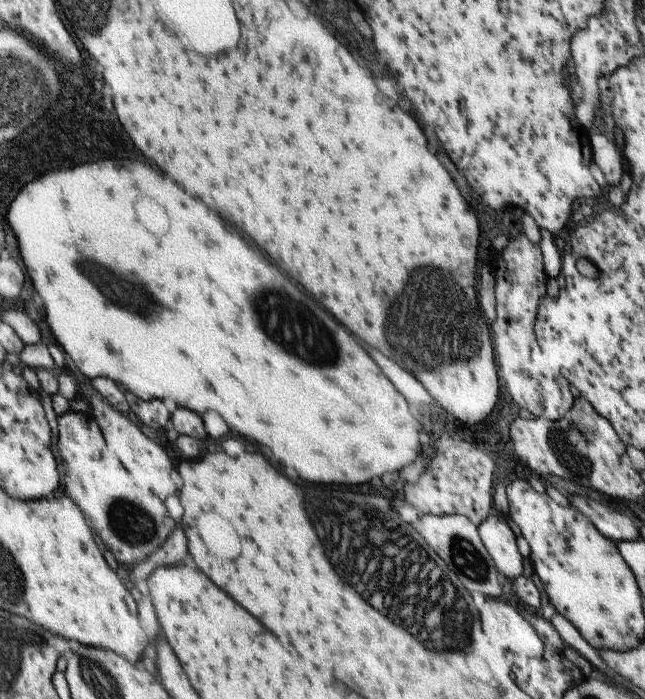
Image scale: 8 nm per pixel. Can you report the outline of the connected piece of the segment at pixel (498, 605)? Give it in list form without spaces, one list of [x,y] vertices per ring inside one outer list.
[[[488,597],[482,606],[484,632],[496,647],[539,656],[545,653],[545,645],[534,630],[534,626],[518,612],[515,604],[502,602],[498,597]]]

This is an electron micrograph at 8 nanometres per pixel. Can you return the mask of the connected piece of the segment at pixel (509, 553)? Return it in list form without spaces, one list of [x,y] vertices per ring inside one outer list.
[[[497,511],[487,521],[482,522],[477,527],[478,533],[499,574],[513,581],[520,577],[524,570],[522,556],[518,552],[516,538],[508,522],[498,516],[498,513]]]

